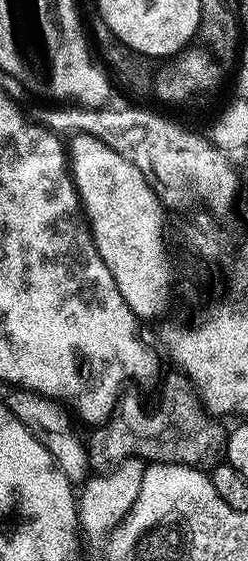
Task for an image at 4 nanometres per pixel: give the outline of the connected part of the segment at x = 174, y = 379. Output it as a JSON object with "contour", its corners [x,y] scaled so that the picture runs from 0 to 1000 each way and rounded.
{"contour":[[[702,663],[673,676],[661,672],[657,704],[641,709],[625,731],[589,731],[544,709],[484,708],[476,724],[464,725],[444,745],[427,752],[387,758],[383,766],[359,774],[351,788],[351,809],[367,815],[367,838],[383,841],[427,841],[452,831],[500,824],[508,816],[569,816],[581,825],[677,824],[681,827],[730,827],[734,831],[782,831],[790,834],[851,834],[903,815],[915,799],[919,768],[879,743],[855,738],[802,711],[802,699],[754,676],[750,667]]]}

